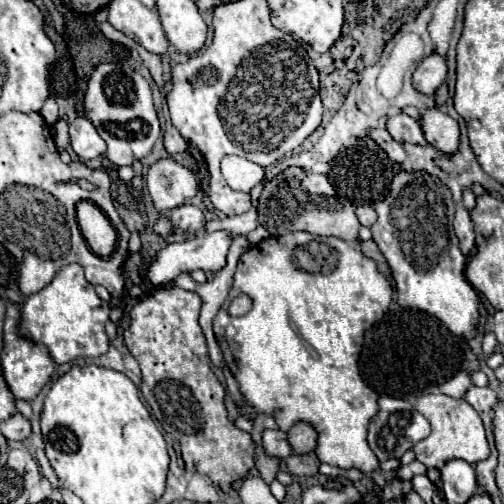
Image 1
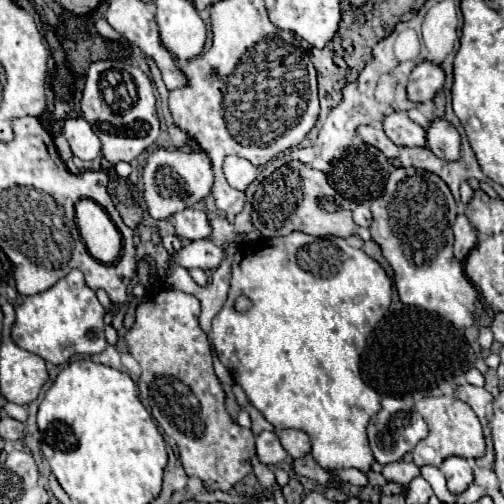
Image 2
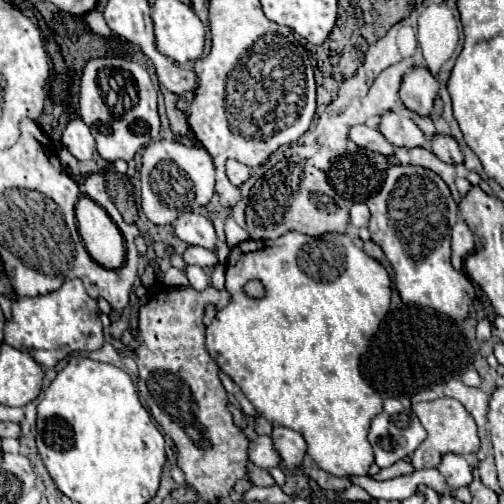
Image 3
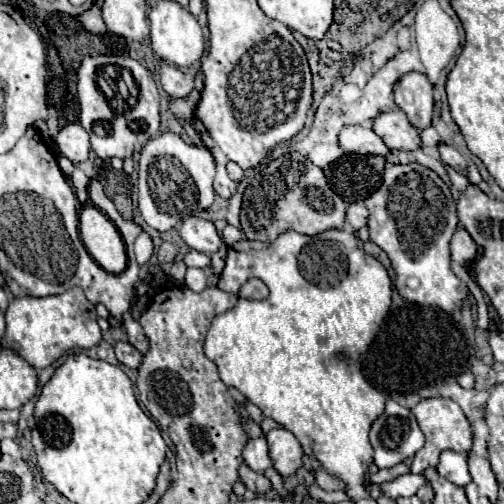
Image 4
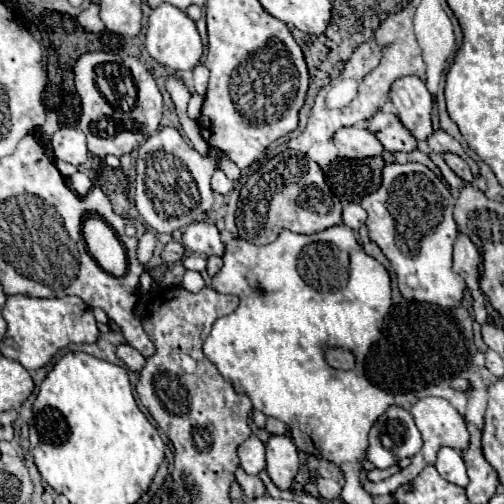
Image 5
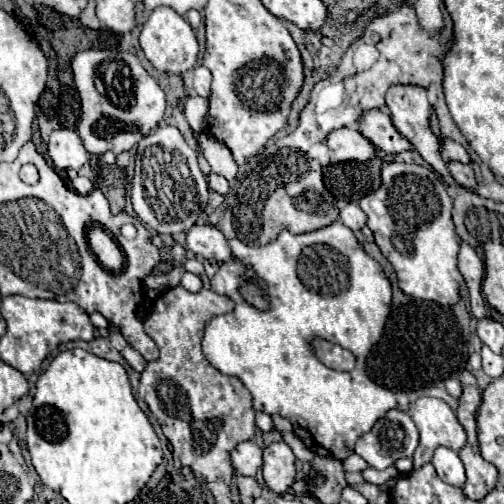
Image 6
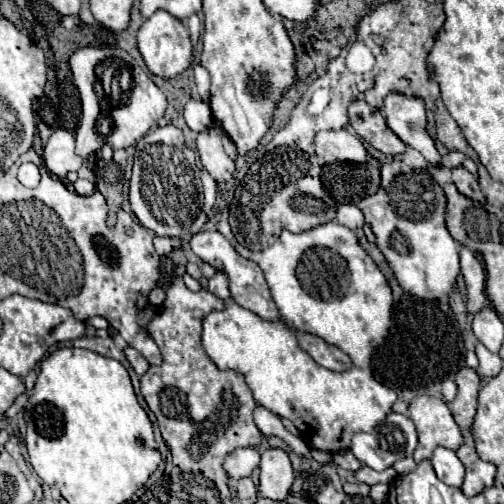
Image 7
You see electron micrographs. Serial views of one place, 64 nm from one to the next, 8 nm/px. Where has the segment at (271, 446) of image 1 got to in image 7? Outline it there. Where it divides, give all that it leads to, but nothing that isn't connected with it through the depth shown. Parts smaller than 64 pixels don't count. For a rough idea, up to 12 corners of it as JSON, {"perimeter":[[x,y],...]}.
{"perimeter":[[236,448],[226,456],[230,480],[252,476],[260,464],[256,448]]}

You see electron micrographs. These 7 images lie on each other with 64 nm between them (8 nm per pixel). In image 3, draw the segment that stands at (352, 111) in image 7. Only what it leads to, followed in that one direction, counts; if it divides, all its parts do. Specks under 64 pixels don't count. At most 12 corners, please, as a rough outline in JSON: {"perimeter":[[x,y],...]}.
{"perimeter":[[384,114],[380,132],[394,146],[426,146],[410,114]]}

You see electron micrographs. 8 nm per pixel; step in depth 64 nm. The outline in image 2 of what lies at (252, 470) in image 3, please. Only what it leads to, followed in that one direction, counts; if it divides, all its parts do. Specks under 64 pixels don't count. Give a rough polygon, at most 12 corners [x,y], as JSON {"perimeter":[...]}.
{"perimeter":[[252,462],[254,474],[264,488],[272,488],[274,470],[266,464]]}

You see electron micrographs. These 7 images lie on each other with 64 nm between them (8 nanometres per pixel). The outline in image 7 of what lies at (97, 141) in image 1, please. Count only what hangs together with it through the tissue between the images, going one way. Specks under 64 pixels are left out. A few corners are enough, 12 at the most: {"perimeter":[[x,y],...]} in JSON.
{"perimeter":[[54,130],[44,146],[46,168],[64,178],[84,158],[76,154],[74,134]]}

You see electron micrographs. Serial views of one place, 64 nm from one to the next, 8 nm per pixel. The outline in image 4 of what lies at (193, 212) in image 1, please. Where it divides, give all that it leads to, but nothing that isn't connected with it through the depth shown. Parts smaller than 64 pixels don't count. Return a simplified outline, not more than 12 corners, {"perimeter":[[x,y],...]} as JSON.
{"perimeter":[[200,216],[178,224],[190,248],[214,254],[222,244],[214,224]]}

